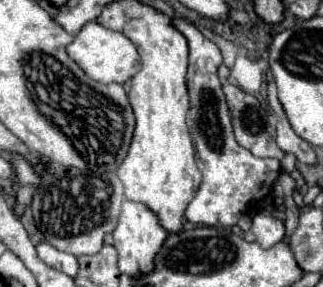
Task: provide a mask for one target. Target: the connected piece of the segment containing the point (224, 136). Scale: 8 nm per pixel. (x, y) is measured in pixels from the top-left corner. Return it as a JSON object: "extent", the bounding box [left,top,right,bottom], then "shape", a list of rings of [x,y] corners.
{"extent":[171,19,281,227],"shape":[[[173,19],[171,25],[181,35],[185,35],[189,43],[187,89],[191,109],[187,115],[187,125],[191,129],[191,137],[197,151],[197,165],[203,173],[203,181],[197,189],[195,199],[189,203],[185,217],[195,225],[233,227],[241,215],[245,215],[251,207],[259,205],[271,193],[271,187],[281,173],[281,163],[277,159],[259,159],[235,141],[225,93],[217,75],[217,69],[221,65],[221,51],[217,49],[217,45],[209,41],[187,19]]]}

